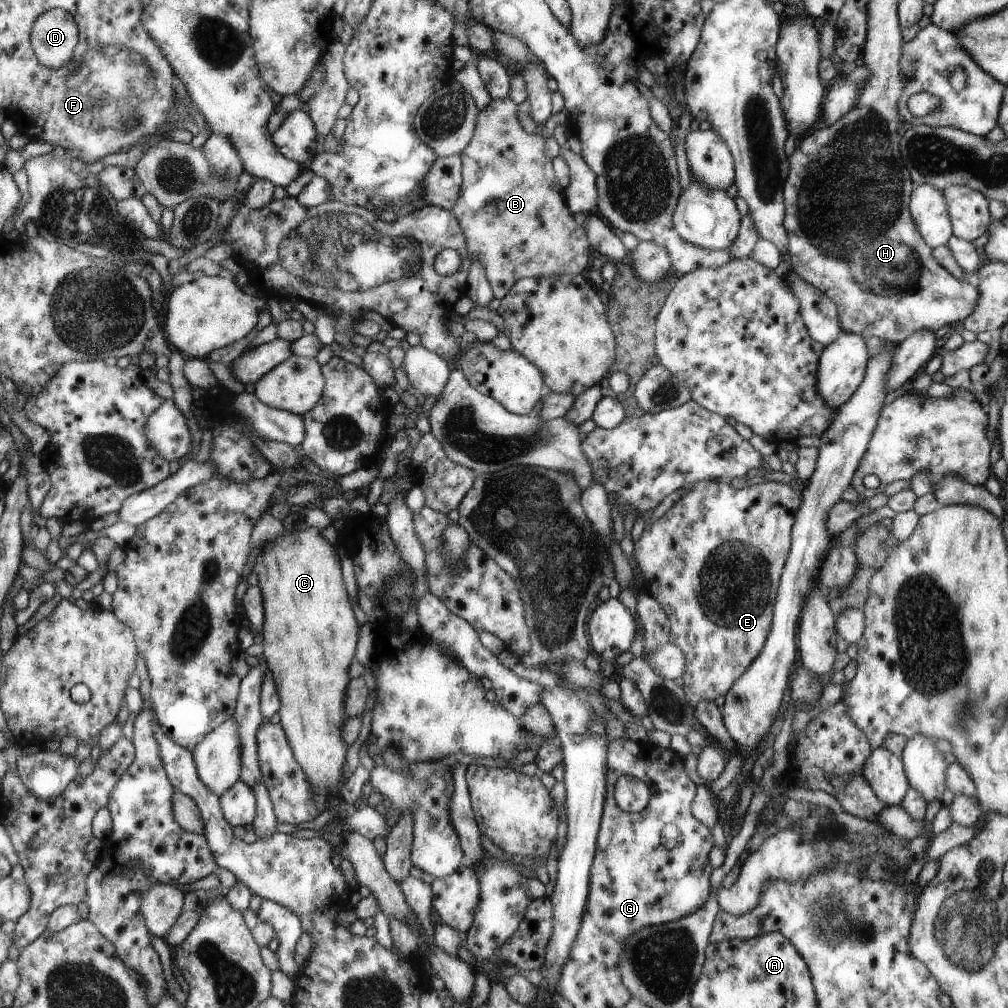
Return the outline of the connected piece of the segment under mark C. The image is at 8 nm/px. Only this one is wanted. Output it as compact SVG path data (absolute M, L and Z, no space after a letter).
M306 527L304 529L295 529L291 532L283 530L282 535L272 542L265 544L261 551L255 556L251 571L255 572L258 582L257 586L261 591L262 605L263 605L263 622L262 622L262 654L261 657L265 659L266 666L271 673L280 705L278 708L278 715L280 716L280 725L286 733L286 738L289 740L291 750L294 753L294 758L298 761L299 766L306 773L308 785L314 795L316 806L322 812L326 806L326 802L331 797L339 798L338 788L340 787L339 779L341 778L341 767L345 764L345 752L349 747L349 741L343 732L343 726L348 719L343 714L343 704L345 700L345 690L347 686L347 666L351 664L353 652L355 652L355 642L357 642L357 630L359 626L355 624L353 612L351 612L351 604L347 600L347 592L343 588L343 580L341 580L341 568L335 556L336 550L331 548L325 538L319 536L319 532L315 527Z

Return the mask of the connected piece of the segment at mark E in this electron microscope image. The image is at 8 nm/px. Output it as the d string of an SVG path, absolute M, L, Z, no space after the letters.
M703 479L690 485L682 484L680 488L682 488L682 493L679 498L676 498L674 503L653 524L639 526L633 535L633 544L635 563L642 574L641 589L649 593L660 604L669 621L668 642L678 646L685 656L685 672L681 674L683 679L681 687L688 703L694 708L699 701L714 701L717 696L724 695L761 652L770 632L778 584L781 580L782 569L785 568L786 558L789 556L790 530L794 524L794 512L798 509L801 497L800 492L792 490L788 484L775 481L756 483L734 490L729 483Z

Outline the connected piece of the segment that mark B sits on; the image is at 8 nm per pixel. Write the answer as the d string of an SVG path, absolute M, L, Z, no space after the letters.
M508 96L502 99L491 99L483 108L477 111L471 140L467 143L464 150L459 153L461 157L462 183L460 184L456 203L450 209L464 234L470 262L476 260L481 263L491 287L492 296L499 300L523 277L548 277L560 274L582 274L587 276L587 271L593 270L592 266L595 266L595 258L597 256L597 252L594 249L595 245L586 237L586 231L573 220L573 213L569 210L566 203L566 190L559 186L559 182L555 178L551 154L547 154L547 138L542 138L541 135L534 133L527 134L518 122L517 112L517 105Z

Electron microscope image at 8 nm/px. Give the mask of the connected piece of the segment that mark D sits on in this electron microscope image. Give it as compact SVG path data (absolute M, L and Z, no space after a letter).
M54 8L35 21L32 43L46 67L58 69L66 65L79 41L80 28L71 11Z

